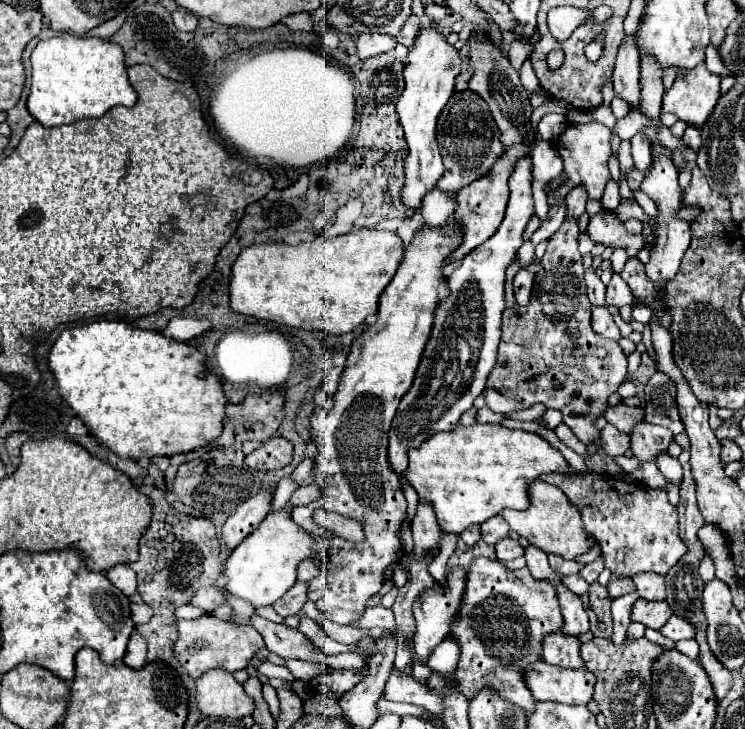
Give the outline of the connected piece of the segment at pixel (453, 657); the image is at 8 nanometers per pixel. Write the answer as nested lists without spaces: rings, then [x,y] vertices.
[[[450,635],[434,647],[434,651],[428,657],[428,665],[432,671],[438,671],[446,677],[454,673],[454,665],[458,663],[458,641],[454,641]]]

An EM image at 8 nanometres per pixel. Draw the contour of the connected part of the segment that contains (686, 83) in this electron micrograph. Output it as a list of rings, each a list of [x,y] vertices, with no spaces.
[[[698,65],[686,73],[686,77],[676,77],[670,91],[664,93],[662,111],[674,113],[680,121],[688,125],[702,127],[720,99],[720,77],[710,73],[706,65]]]

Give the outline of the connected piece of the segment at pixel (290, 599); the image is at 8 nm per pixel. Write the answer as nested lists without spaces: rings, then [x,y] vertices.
[[[296,581],[296,585],[294,585],[290,591],[286,591],[286,595],[282,595],[282,597],[274,603],[276,613],[282,615],[282,617],[298,615],[300,609],[302,609],[302,605],[308,601],[306,593],[308,593],[308,583]]]

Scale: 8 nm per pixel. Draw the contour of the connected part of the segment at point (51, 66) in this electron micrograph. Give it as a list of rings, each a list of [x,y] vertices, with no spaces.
[[[60,33],[58,37],[44,39],[32,51],[32,89],[28,97],[28,111],[36,121],[46,127],[56,127],[64,123],[74,123],[84,117],[102,117],[108,109],[116,105],[132,107],[138,95],[128,81],[124,51],[120,45],[96,37],[74,37],[70,33]]]

